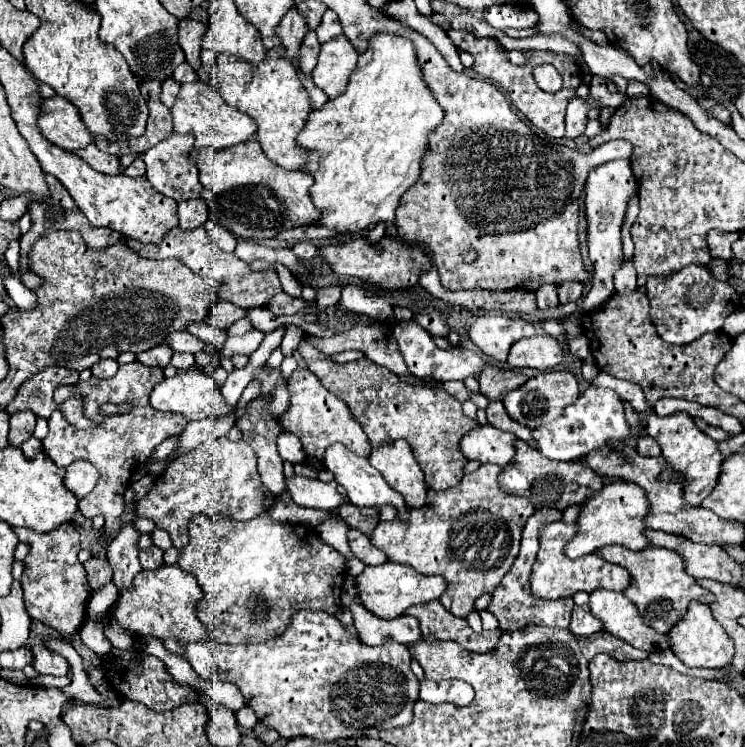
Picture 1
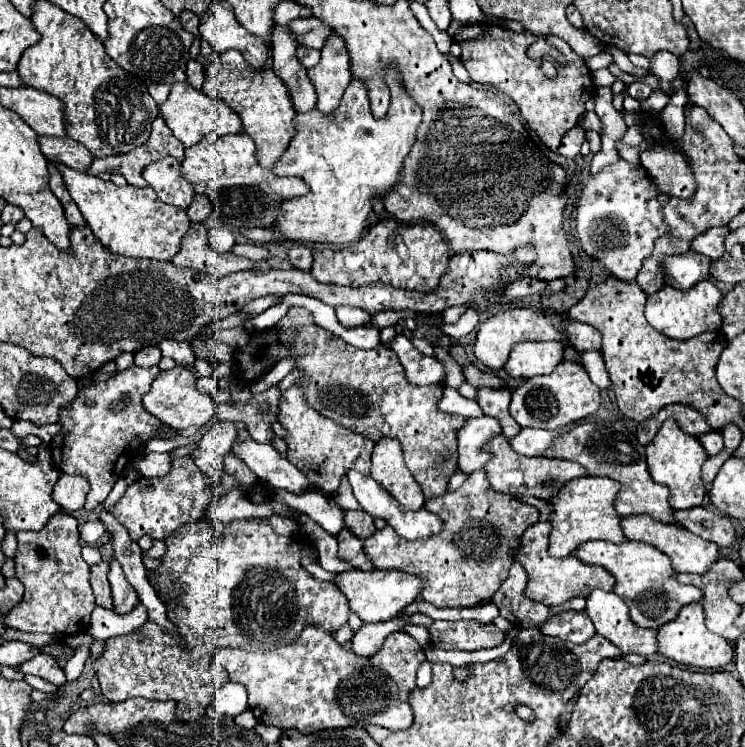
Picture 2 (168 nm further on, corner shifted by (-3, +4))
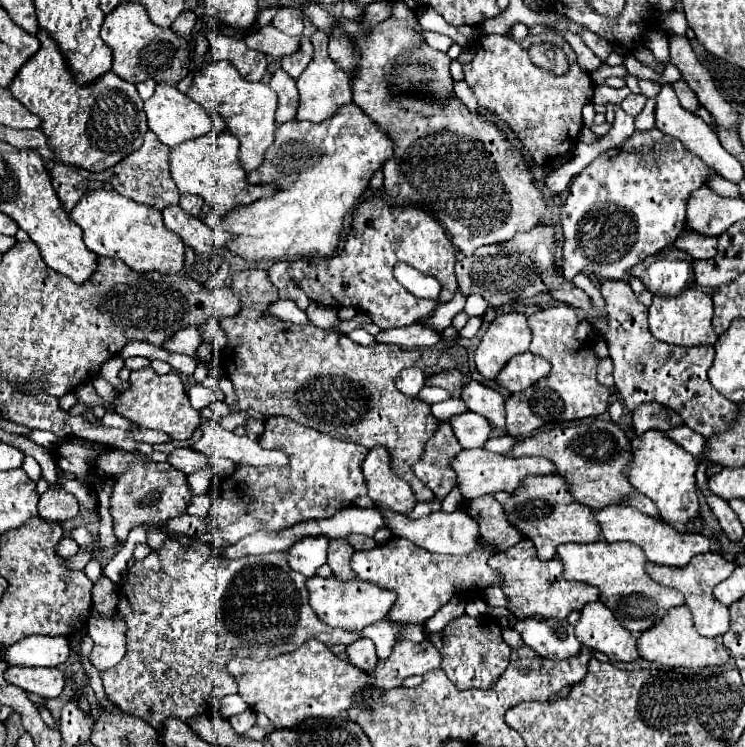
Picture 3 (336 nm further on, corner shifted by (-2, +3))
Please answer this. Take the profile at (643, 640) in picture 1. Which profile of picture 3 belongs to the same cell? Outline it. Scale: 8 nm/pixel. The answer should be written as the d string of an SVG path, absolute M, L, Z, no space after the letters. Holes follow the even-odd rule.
M599 600L587 604L581 610L581 618L575 624L575 636L589 650L597 650L597 652L607 654L607 658L611 662L633 662L633 660L639 658L639 652L637 652L637 646L635 646L637 638L629 630L621 628L621 624L615 620L615 616L611 614L611 610L603 602L599 602Z

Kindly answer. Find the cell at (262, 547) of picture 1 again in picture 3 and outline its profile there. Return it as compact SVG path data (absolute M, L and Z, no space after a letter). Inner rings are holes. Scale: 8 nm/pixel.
M167 538L163 548L157 550L157 552L151 552L145 560L139 560L135 562L129 570L127 570L127 578L125 578L125 584L121 584L117 588L117 594L119 594L119 602L117 602L117 612L121 614L121 618L125 620L127 624L127 652L123 656L123 660L105 670L101 674L101 680L103 680L103 688L107 692L107 696L123 710L123 712L129 712L141 720L145 720L149 726L153 726L155 730L161 726L161 720L165 718L179 718L183 722L187 722L189 718L193 716L205 716L211 708L209 704L217 704L219 698L227 696L227 694L235 694L237 690L237 684L233 680L233 676L227 676L227 662L233 660L233 658L253 658L253 660L265 660L265 658L273 658L273 656L281 656L281 654L287 654L287 652L293 652L297 650L305 640L321 640L325 646L335 646L335 644L351 644L355 640L361 638L361 634L357 632L345 632L341 628L331 628L327 624L323 624L317 614L313 614L311 606L309 606L309 594L307 594L307 588L305 588L305 582L307 578L299 572L293 572L289 566L287 566L287 552L273 552L273 554L265 554L265 556L247 556L247 558L239 558L239 560L219 560L211 554L211 546L207 542L193 542L191 546L181 546L175 538Z

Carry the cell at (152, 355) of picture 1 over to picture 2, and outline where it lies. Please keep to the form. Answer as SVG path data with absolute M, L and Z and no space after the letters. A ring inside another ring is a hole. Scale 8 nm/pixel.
M146 347L146 349L140 349L136 351L134 355L134 363L140 365L140 367L152 367L152 365L158 365L162 359L162 353L158 347Z

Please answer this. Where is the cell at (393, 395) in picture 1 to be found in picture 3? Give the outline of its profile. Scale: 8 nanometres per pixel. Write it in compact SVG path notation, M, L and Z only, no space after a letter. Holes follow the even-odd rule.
M249 268L241 272L233 272L231 276L231 290L241 300L241 310L237 316L221 318L221 328L227 336L227 378L233 382L235 394L237 394L237 408L247 410L255 408L265 418L269 416L285 416L301 426L315 428L319 432L325 432L327 436L349 440L355 444L361 444L365 448L383 446L389 450L389 464L395 476L403 478L415 492L415 498L419 502L431 502L435 496L425 484L421 484L415 474L411 472L411 466L421 458L425 442L433 436L437 430L437 420L431 416L429 404L403 396L393 382L393 376L401 372L407 364L415 364L421 356L419 350L403 350L393 344L375 344L375 346L361 346L347 336L337 336L335 332L321 330L313 324L309 326L297 326L291 322L283 322L277 316L269 316L267 308L279 300L277 288L267 280L265 270Z

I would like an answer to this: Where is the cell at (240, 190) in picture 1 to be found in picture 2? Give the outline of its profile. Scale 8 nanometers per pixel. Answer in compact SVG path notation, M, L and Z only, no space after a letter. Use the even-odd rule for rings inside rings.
M246 133L230 135L230 137L218 137L218 135L206 135L200 143L186 149L186 159L182 163L182 173L186 179L194 185L198 195L204 195L212 203L212 219L228 229L240 229L240 227L272 227L274 221L282 215L282 203L290 199L298 199L308 195L308 185L300 177L280 177L274 175L274 171L264 169L260 163L256 163L256 145Z

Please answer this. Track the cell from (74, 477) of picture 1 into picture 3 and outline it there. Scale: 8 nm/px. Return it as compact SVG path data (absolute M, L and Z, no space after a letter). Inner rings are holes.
M57 486L55 490L47 490L39 498L37 508L39 508L39 518L49 520L49 522L65 522L65 520L75 518L79 512L77 498L65 492L61 486Z

